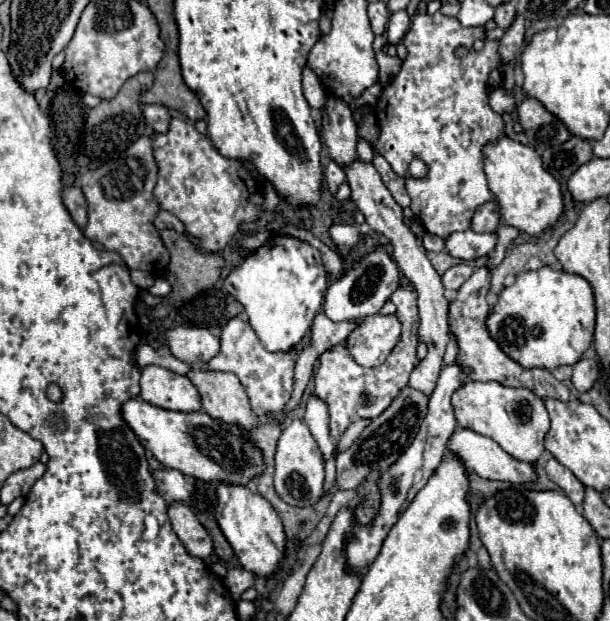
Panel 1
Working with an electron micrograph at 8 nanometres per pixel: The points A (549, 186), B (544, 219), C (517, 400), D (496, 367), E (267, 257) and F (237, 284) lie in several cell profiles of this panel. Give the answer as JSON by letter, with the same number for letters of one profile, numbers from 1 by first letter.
{"A":1,"B":1,"C":2,"D":3,"E":4,"F":4}

